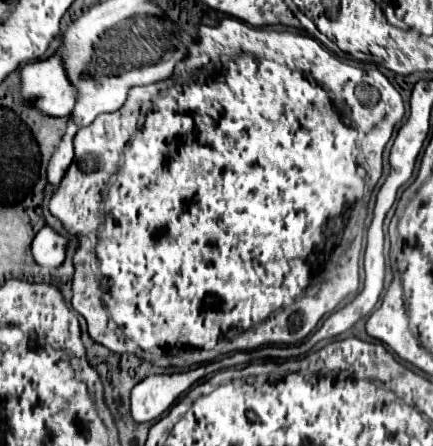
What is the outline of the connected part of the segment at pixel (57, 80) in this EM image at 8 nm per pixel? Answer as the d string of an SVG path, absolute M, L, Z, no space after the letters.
M51 56L47 60L29 62L21 68L19 96L41 116L65 118L71 114L75 88L67 84L61 60Z

